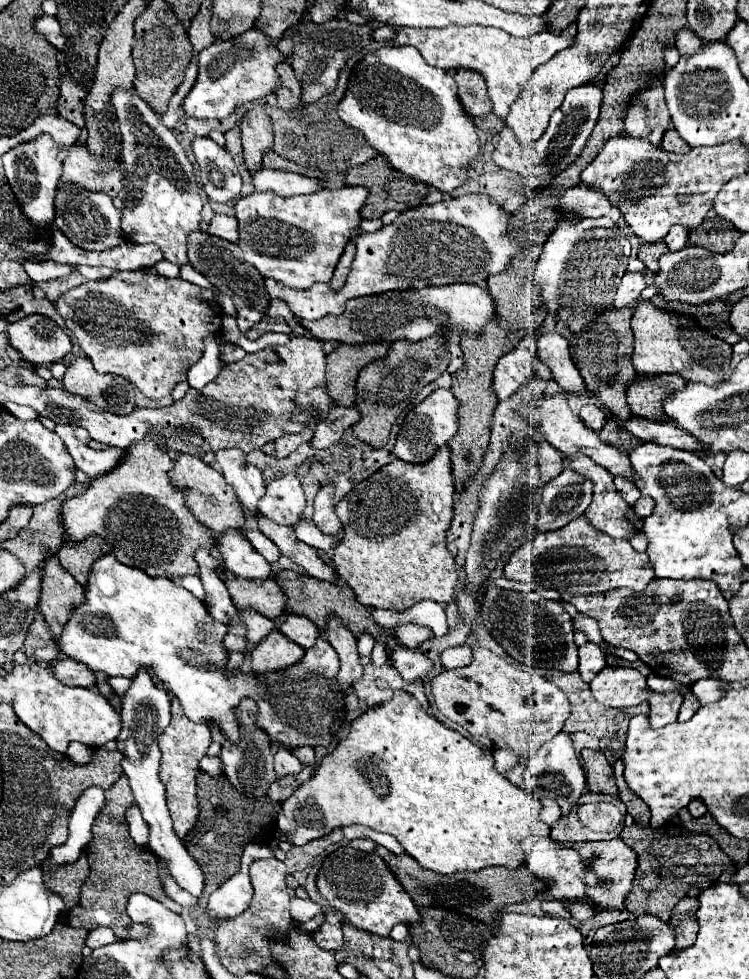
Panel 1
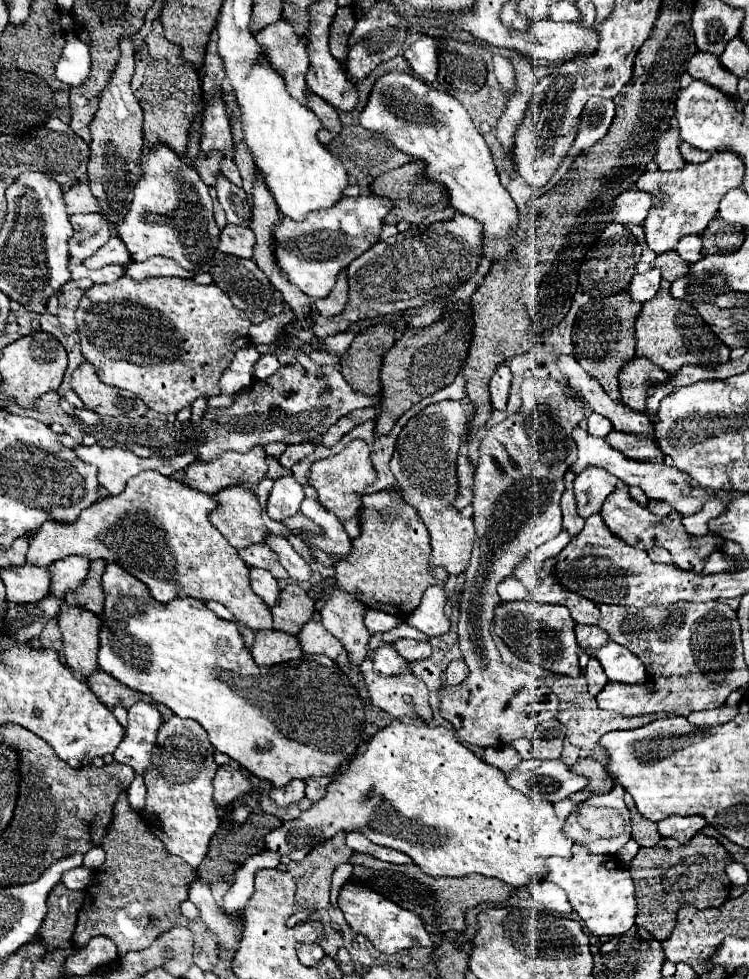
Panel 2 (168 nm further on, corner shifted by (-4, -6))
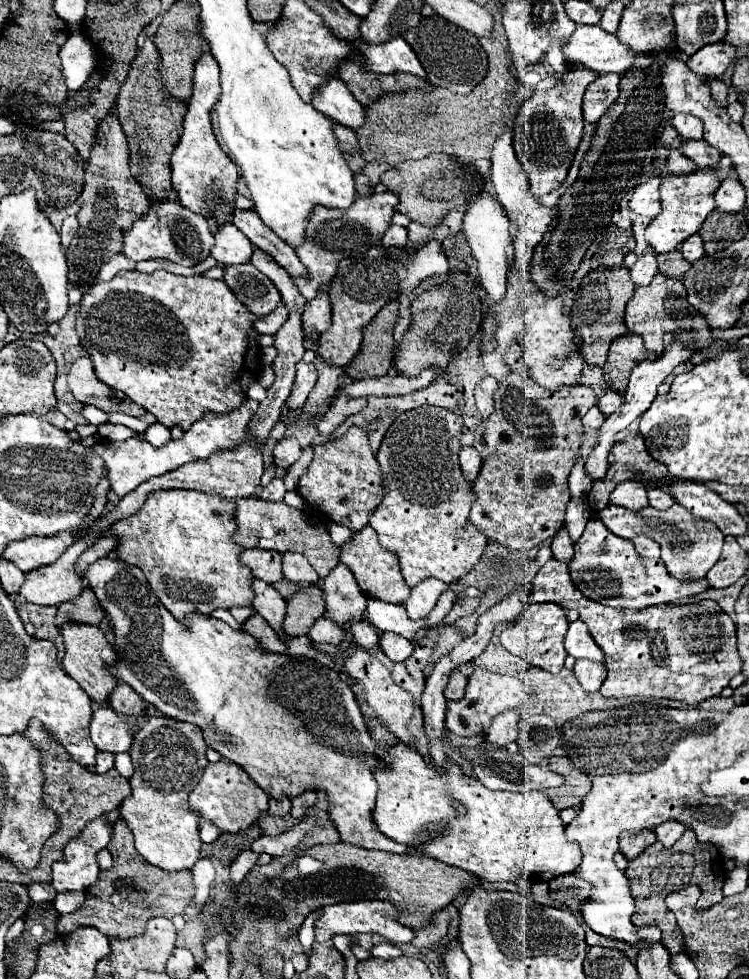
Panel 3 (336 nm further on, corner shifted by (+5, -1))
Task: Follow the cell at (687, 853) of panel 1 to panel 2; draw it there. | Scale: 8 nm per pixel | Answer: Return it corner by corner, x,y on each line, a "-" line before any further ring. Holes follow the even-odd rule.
697,834
687,844
663,838
653,848
639,848
629,868
637,898
637,926
657,940
665,940
675,926
675,912
683,904
695,908
719,908
731,892
731,882
725,874
727,864
731,864
729,852
715,838
703,834

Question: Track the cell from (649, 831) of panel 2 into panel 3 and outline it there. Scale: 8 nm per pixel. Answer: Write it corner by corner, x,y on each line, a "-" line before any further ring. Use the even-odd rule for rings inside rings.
644,831
636,837
624,833
624,837
620,839
620,851
626,859
636,859
646,847
650,847
656,841
656,835
652,831

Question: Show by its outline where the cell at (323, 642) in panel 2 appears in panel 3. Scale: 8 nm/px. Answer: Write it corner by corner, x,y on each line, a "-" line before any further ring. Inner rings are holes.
320,617
316,619
316,623
312,625
308,637
316,643
330,643
330,645
338,645
346,639
344,635
344,627
340,627
338,623
334,623
328,617

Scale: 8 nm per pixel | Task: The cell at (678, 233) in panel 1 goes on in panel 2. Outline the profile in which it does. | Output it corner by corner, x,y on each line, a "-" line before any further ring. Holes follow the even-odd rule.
685,236
679,240
675,250
685,262
689,262
689,264
697,262
701,258
701,238
699,236

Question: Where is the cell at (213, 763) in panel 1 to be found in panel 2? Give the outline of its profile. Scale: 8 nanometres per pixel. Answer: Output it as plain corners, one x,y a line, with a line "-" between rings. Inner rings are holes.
219,766
217,768
217,774
213,778
213,786
215,786
213,800
217,806
233,804
255,790
251,780
245,778
241,770
233,770
231,766

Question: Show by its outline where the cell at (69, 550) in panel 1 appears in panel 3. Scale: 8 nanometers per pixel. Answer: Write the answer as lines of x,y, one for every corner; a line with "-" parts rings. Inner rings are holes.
84,589
84,593
72,601
58,607
56,615
56,627
62,627
64,623
84,623
84,625
100,625
104,619
104,611
92,593
92,589

